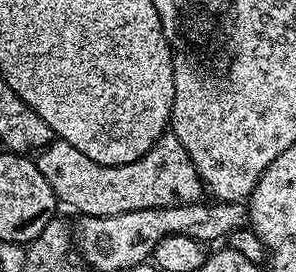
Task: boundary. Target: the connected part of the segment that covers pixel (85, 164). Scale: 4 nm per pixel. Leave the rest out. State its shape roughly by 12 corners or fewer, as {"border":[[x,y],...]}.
{"border":[[178,136],[107,166],[53,140],[35,155],[57,203],[118,216],[201,201]]}

